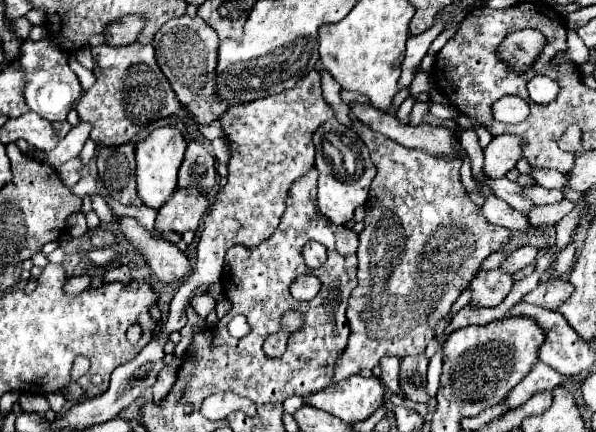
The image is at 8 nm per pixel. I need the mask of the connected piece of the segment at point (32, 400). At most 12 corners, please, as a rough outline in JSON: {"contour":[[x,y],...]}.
{"contour":[[21,394],[24,412],[44,415],[50,409],[44,395]]}

